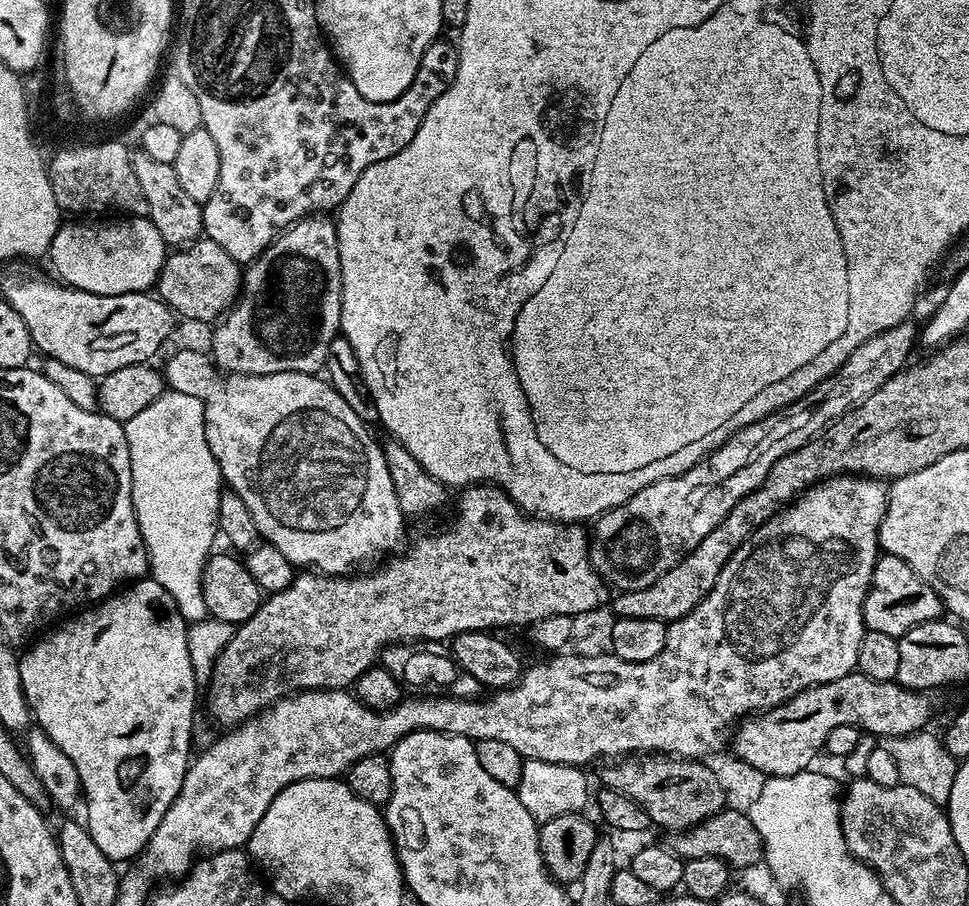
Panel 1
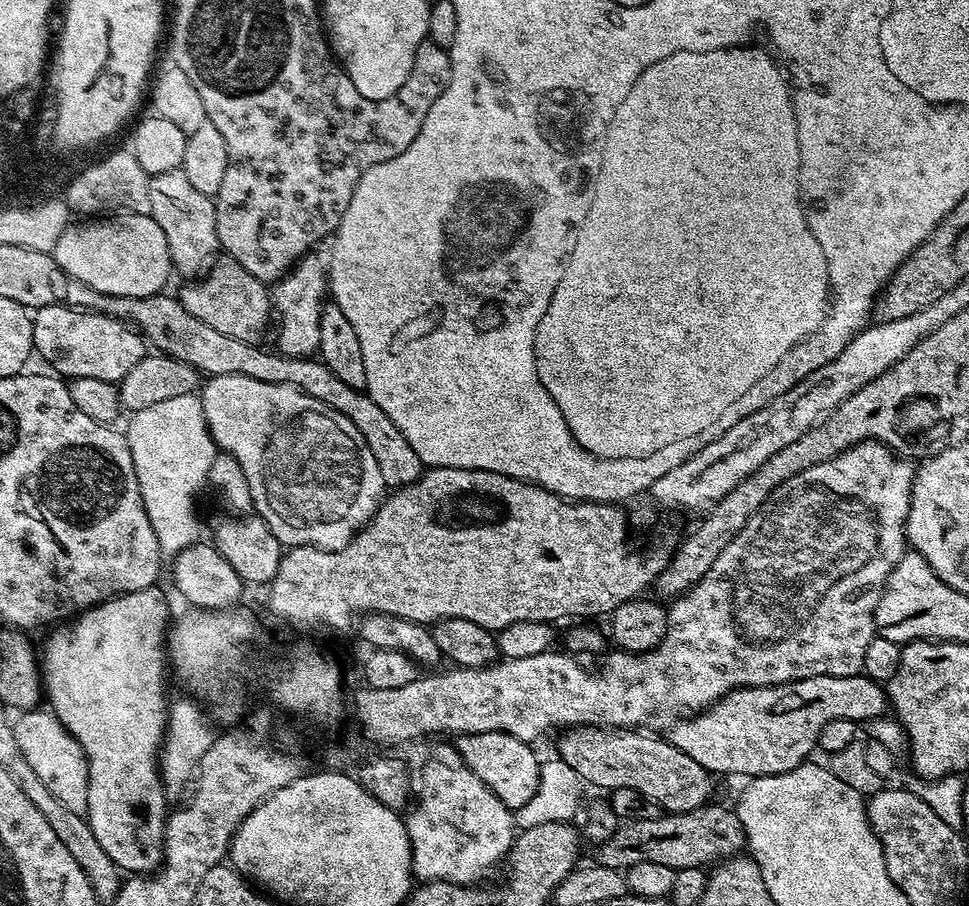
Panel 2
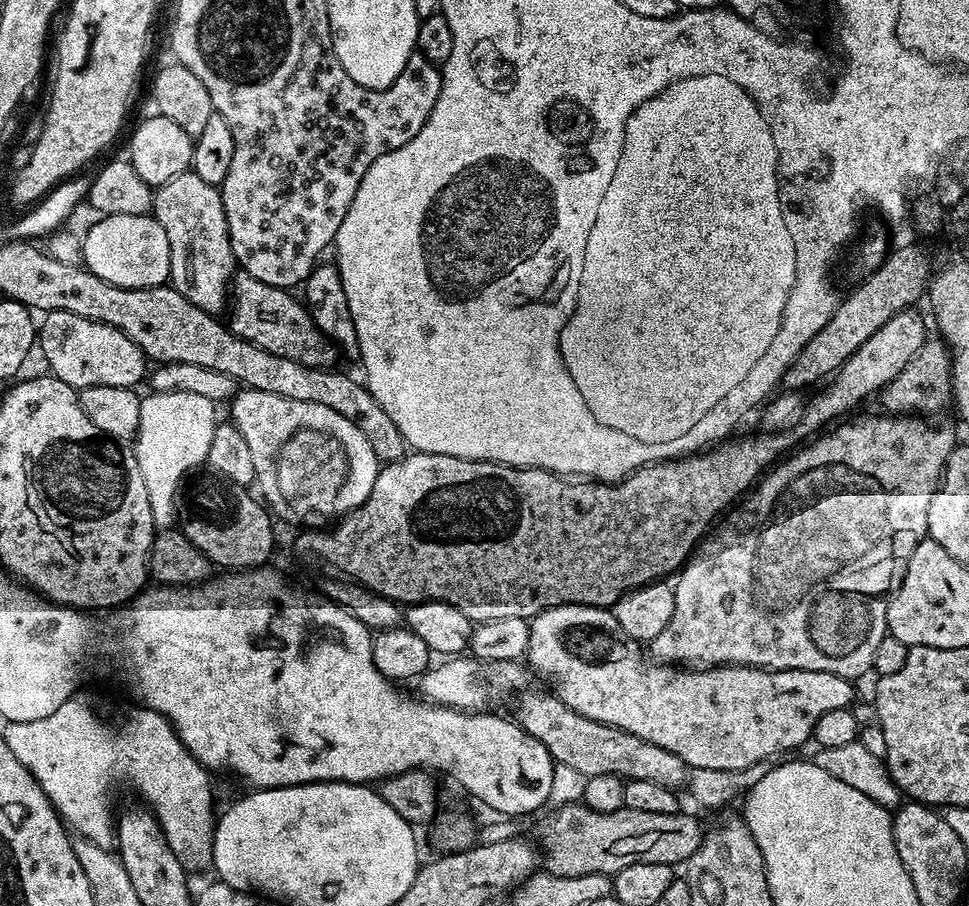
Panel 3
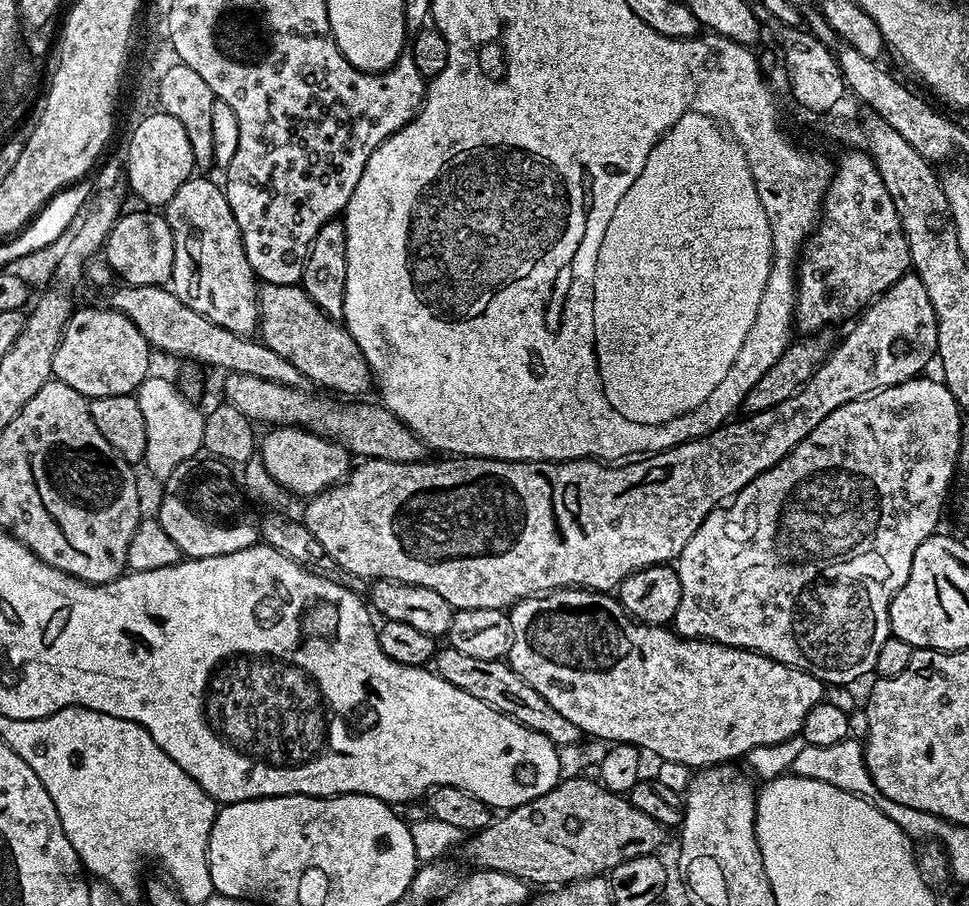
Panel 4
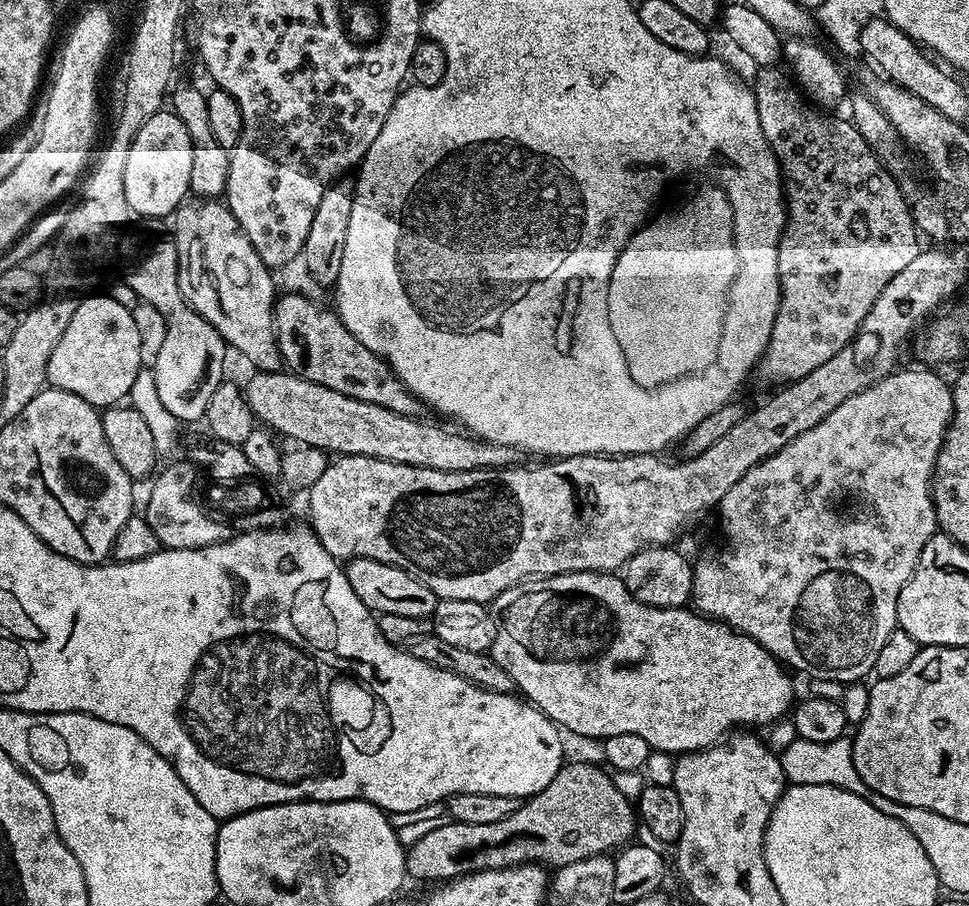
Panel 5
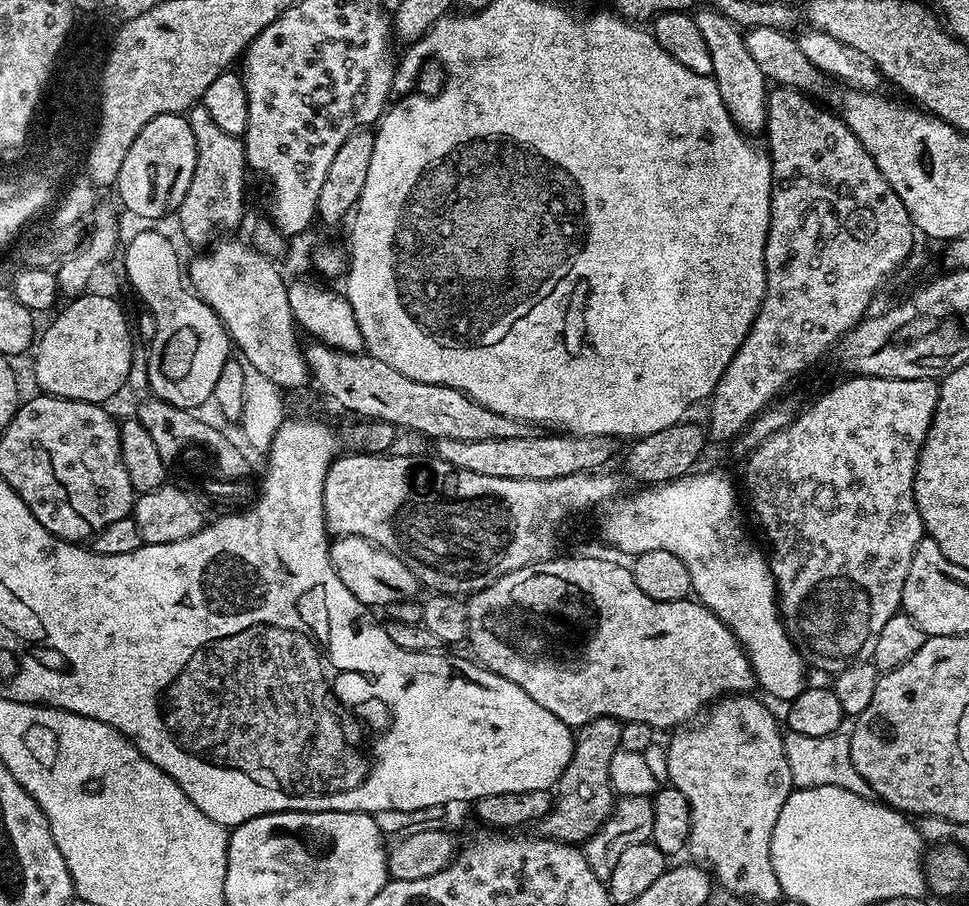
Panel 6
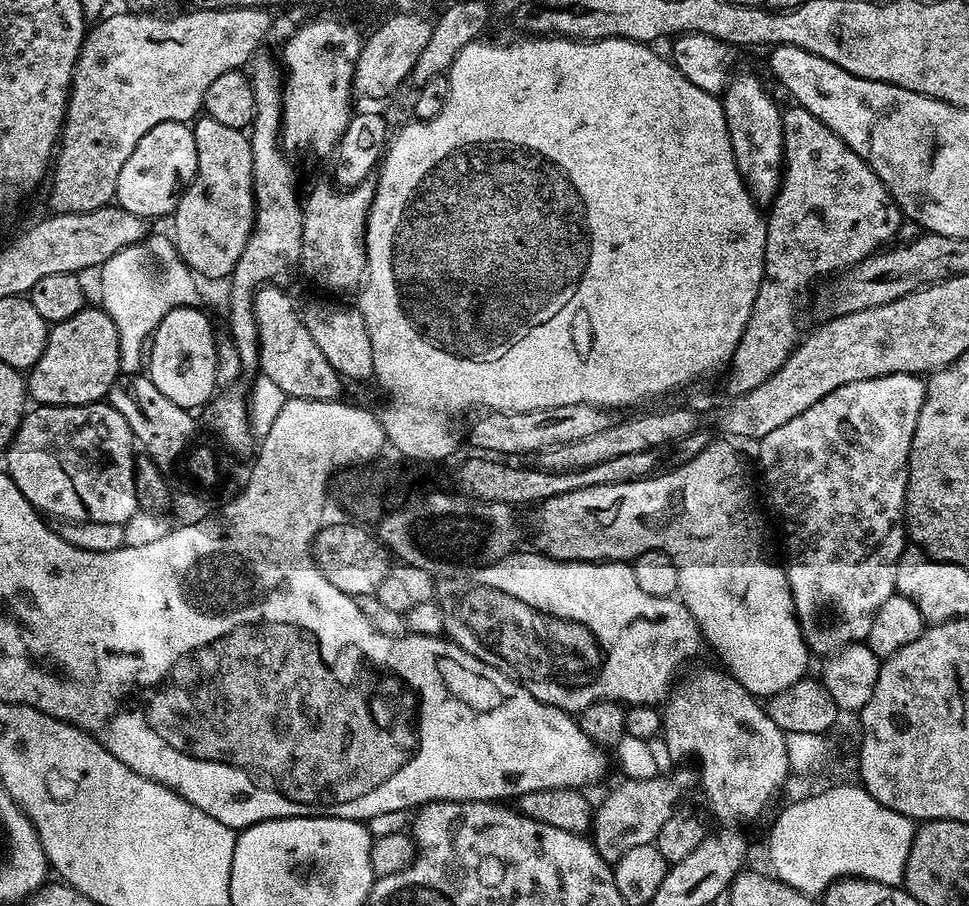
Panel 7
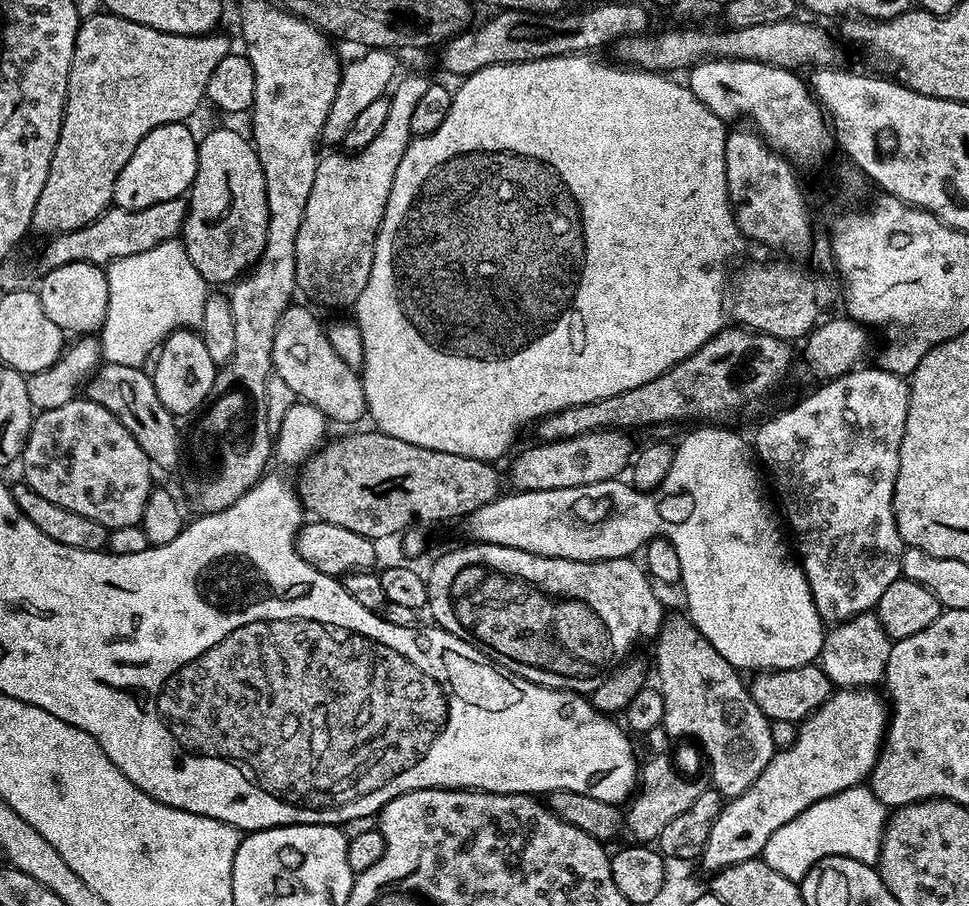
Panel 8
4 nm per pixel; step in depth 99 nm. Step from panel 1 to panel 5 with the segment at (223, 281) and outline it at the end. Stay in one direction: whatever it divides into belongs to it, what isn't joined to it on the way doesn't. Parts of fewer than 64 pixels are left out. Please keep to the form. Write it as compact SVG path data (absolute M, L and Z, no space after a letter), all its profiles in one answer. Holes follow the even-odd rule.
M288 292L285 296L283 293L277 299L276 341L283 367L310 382L318 382L318 386L330 386L330 390L338 390L338 394L346 394L346 398L374 402L374 406L386 406L386 410L394 410L394 414L423 417L425 404L404 387L383 358L366 350L366 346L350 334L339 315L328 308L319 308L300 292Z

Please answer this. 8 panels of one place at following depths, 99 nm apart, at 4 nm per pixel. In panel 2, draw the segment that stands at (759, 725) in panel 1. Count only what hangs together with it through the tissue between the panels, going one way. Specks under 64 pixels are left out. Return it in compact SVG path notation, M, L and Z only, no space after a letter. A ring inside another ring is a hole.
M815 676L774 686L734 690L704 711L677 720L667 729L666 738L671 744L678 746L682 754L690 754L690 758L694 758L694 762L698 762L698 766L702 766L707 772L721 772L724 776L744 776L743 778L773 776L794 770L811 757L808 755L812 751L817 751L822 726L826 726L826 722L834 722L838 718L863 722L885 715L889 708L887 691L869 676Z

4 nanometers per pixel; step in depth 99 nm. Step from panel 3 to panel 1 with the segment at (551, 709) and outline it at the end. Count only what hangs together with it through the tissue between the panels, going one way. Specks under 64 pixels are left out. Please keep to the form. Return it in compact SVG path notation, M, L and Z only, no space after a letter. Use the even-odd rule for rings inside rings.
M636 754L609 764L609 768L601 770L599 783L634 798L650 814L657 829L684 832L726 807L716 769L707 768L707 763L667 754Z

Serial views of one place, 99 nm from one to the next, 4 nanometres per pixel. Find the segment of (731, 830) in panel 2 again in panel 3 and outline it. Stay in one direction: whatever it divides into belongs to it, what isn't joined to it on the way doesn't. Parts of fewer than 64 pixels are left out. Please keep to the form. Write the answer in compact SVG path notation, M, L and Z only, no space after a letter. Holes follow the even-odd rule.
M582 802L561 804L549 816L539 817L535 843L543 859L544 856L548 859L547 872L562 878L579 878L582 874L613 877L618 870L642 862L679 866L688 861L704 841L705 829L700 828L699 822L686 812L646 814L646 810L626 807L613 812L594 812ZM579 820L584 820L585 832L572 828L572 824Z

